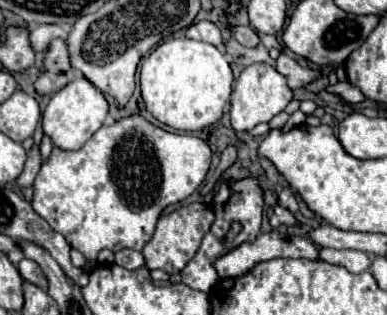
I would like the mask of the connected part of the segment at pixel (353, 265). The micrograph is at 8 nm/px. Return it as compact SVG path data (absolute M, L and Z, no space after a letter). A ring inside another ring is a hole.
M319 249L319 259L333 265L343 265L351 273L363 273L371 265L367 253L351 251L351 249Z

